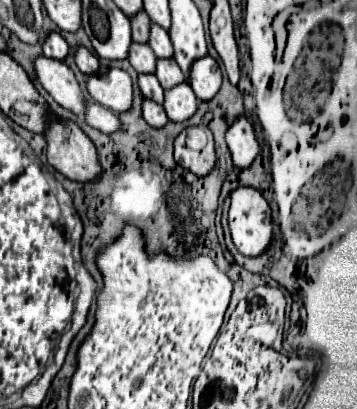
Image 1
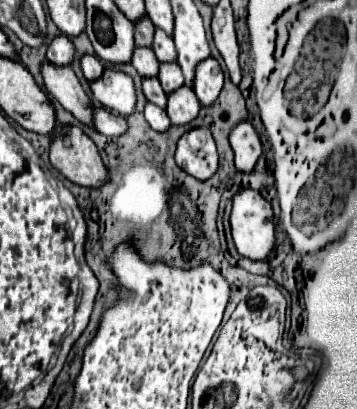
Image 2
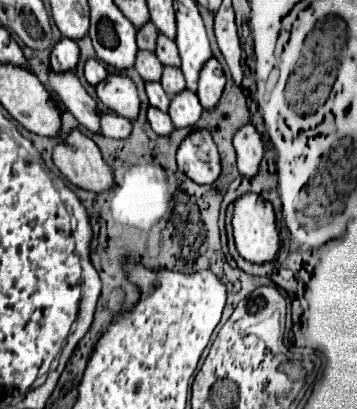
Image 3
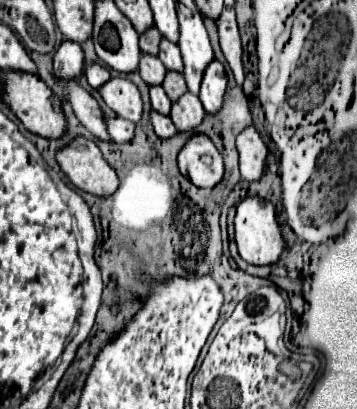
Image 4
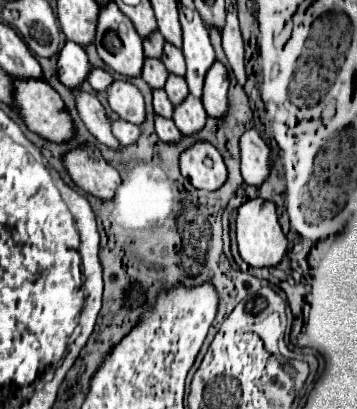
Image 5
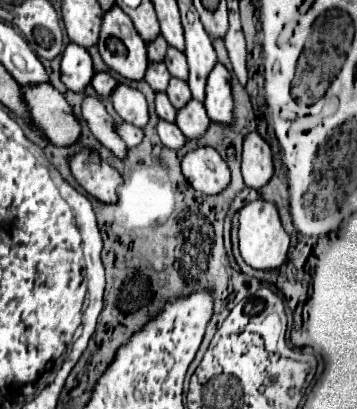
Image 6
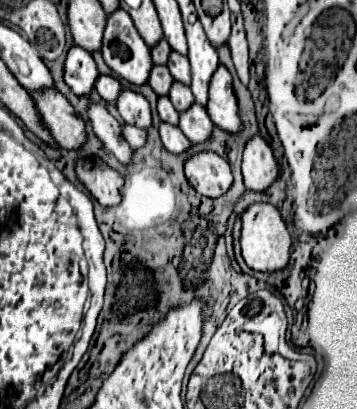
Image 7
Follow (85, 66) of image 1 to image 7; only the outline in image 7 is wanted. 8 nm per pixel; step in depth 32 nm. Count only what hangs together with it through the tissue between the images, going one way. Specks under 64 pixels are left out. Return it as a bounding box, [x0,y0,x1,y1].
[96,74,120,102]

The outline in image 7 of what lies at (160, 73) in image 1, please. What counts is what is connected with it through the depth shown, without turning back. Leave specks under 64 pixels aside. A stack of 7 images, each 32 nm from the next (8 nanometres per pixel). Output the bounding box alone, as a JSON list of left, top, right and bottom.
[168,82,194,112]

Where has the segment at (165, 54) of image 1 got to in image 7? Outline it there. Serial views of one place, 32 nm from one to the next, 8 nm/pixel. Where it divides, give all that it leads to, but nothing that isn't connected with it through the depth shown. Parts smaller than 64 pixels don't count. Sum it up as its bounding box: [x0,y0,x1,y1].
[168,52,190,84]

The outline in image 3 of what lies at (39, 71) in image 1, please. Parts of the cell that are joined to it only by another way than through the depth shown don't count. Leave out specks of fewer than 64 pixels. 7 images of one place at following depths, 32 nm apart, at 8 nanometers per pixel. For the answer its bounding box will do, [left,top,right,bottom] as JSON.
[48,70,100,134]

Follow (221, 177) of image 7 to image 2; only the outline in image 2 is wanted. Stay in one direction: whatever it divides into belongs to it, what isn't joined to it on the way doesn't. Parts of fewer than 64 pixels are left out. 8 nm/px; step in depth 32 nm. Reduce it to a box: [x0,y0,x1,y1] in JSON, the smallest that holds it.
[176,128,218,180]

